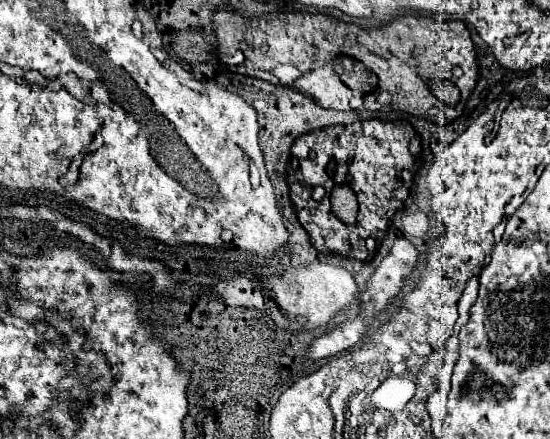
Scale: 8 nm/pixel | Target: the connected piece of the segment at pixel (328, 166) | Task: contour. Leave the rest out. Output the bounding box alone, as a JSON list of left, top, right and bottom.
[288,120,420,262]

